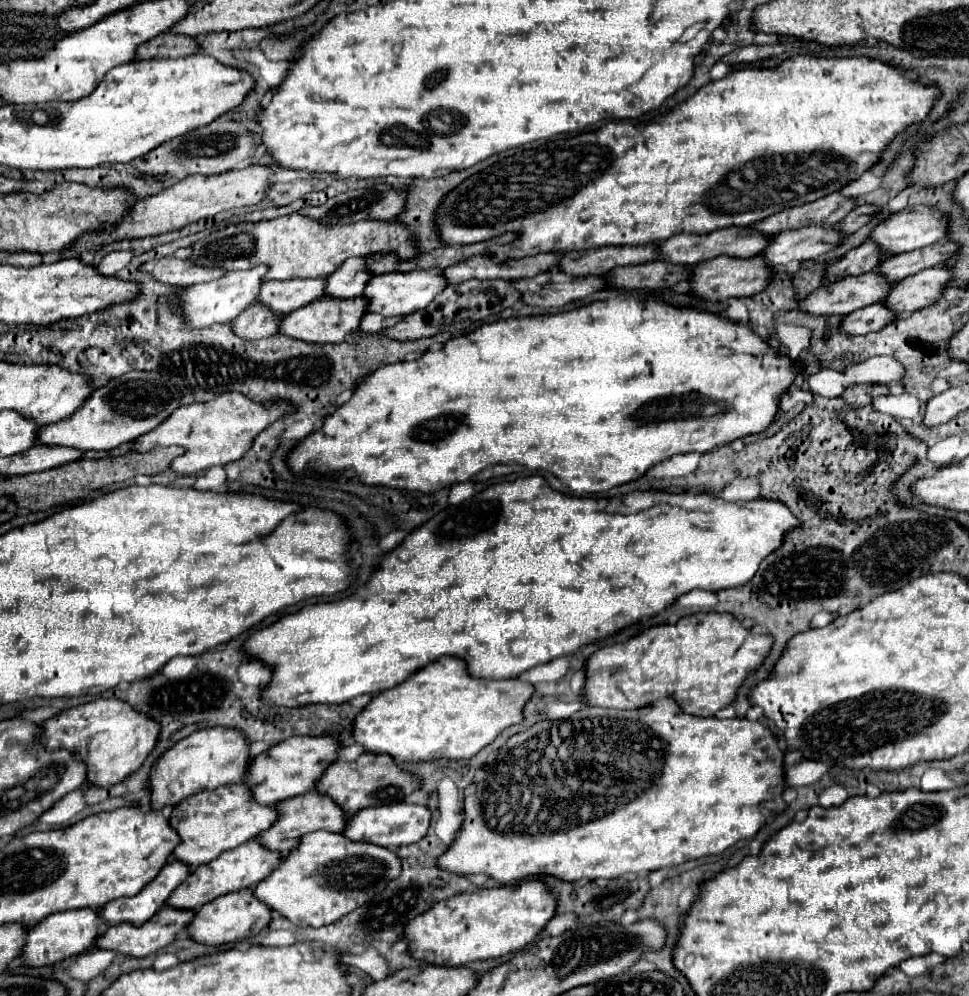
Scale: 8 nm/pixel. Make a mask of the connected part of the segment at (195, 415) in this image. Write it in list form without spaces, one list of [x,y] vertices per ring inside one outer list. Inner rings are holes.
[[[227,392],[225,396],[219,396],[211,402],[177,408],[155,430],[133,440],[131,452],[149,452],[157,446],[177,444],[185,448],[185,452],[177,456],[169,468],[179,476],[197,474],[197,472],[203,472],[205,468],[211,468],[217,464],[225,466],[233,460],[239,460],[243,452],[249,450],[253,438],[287,412],[293,412],[293,406],[289,402],[275,400],[273,404],[253,404],[251,400],[245,400],[245,396],[239,396],[237,392]]]

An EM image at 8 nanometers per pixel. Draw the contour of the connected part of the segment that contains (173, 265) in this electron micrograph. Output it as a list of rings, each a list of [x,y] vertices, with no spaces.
[[[179,258],[147,260],[145,264],[139,266],[139,272],[149,274],[157,282],[171,286],[193,286],[199,282],[217,280],[225,274],[225,270],[219,268],[195,268],[195,264],[189,264],[187,260],[179,260]]]

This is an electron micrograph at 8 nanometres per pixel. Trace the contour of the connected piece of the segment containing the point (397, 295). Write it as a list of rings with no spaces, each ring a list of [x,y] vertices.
[[[431,268],[431,270],[389,272],[389,274],[373,276],[361,294],[367,300],[365,312],[377,312],[383,318],[389,318],[389,316],[407,316],[425,308],[445,288],[445,278],[441,276],[441,272],[443,270],[439,268]]]

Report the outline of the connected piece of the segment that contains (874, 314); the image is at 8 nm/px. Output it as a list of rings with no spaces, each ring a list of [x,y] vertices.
[[[873,304],[873,306],[865,306],[861,310],[855,310],[847,316],[843,316],[839,330],[843,334],[869,334],[875,330],[881,330],[885,324],[889,324],[895,318],[895,312],[889,312],[883,304]]]

